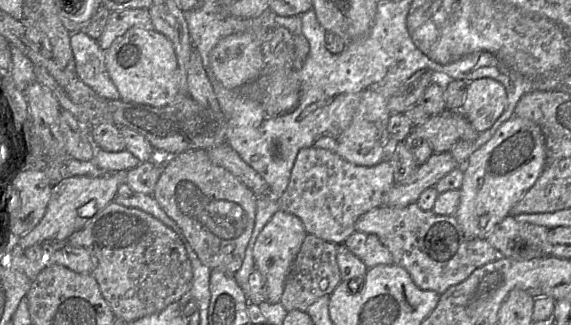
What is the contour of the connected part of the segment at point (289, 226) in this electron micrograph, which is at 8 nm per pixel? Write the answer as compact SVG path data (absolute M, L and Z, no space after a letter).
M281 210L268 221L258 235L253 248L253 258L256 269L265 278L268 302L280 302L286 278L306 236L307 232L302 221L296 216Z

